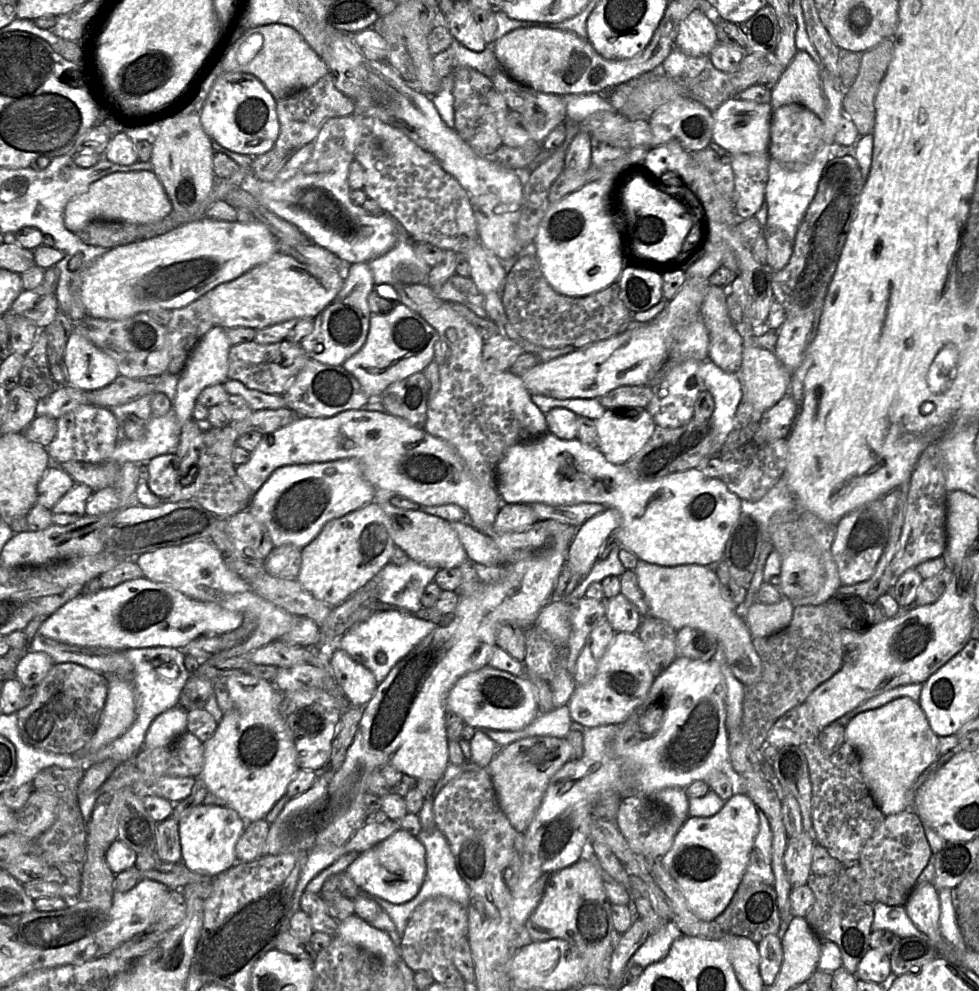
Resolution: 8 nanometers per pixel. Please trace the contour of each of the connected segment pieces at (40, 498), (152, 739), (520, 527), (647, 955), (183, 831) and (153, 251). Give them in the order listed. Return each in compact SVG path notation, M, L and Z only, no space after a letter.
M49 466L38 483L36 504L51 509L75 484L62 468Z
M181 707L166 710L154 719L144 740L145 748L165 747L187 731L188 713Z
M504 503L493 527L497 532L523 531L539 521L529 504Z
M667 921L658 931L651 933L645 943L635 951L626 965L625 972L632 965L645 968L661 961L667 956L672 943L682 935L674 922Z
M200 804L179 821L179 837L183 864L190 870L217 876L237 862L235 847L246 822L226 806Z
M204 216L163 235L109 249L83 272L79 284L79 298L87 316L99 319L121 320L151 310L180 309L219 284L234 280L268 261L277 251L277 238L259 221L228 222Z

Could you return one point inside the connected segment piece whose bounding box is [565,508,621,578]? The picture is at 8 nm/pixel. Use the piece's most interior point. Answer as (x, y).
(583, 552)

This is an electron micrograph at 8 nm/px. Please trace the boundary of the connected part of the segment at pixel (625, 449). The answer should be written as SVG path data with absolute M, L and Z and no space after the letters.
M628 406L606 409L595 424L599 437L598 449L613 464L625 464L631 459L646 444L656 427L646 408Z

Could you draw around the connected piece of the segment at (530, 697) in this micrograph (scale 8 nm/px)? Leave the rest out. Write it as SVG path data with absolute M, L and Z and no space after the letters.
M488 665L458 679L448 693L446 708L461 717L465 725L498 731L523 729L539 714L533 686L528 677L514 676Z

